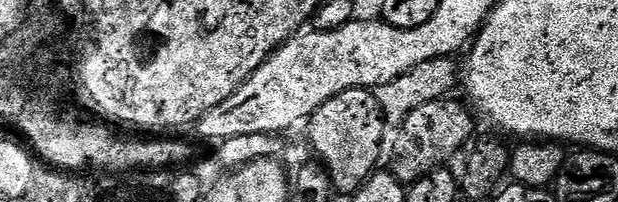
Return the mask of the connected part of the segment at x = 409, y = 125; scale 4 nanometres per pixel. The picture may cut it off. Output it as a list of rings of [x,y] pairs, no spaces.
[[[439,99],[424,103],[402,122],[402,134],[398,137],[398,162],[392,166],[392,172],[399,181],[409,183],[428,175],[434,169],[443,168],[462,148],[465,150],[471,144],[475,114],[469,104],[461,105],[458,101],[450,100]]]

